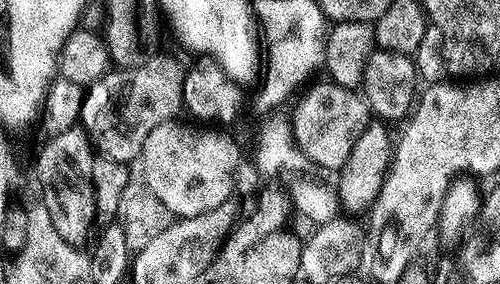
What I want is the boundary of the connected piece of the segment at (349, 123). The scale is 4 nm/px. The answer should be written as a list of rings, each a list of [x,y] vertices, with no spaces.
[[[330,82],[314,84],[312,83],[303,92],[308,91],[300,98],[295,113],[289,116],[291,132],[295,136],[295,144],[310,158],[312,165],[319,167],[320,164],[323,168],[338,170],[342,168],[344,162],[349,158],[349,150],[353,150],[353,142],[357,142],[357,138],[367,129],[368,123],[373,116],[373,109],[358,91]]]

